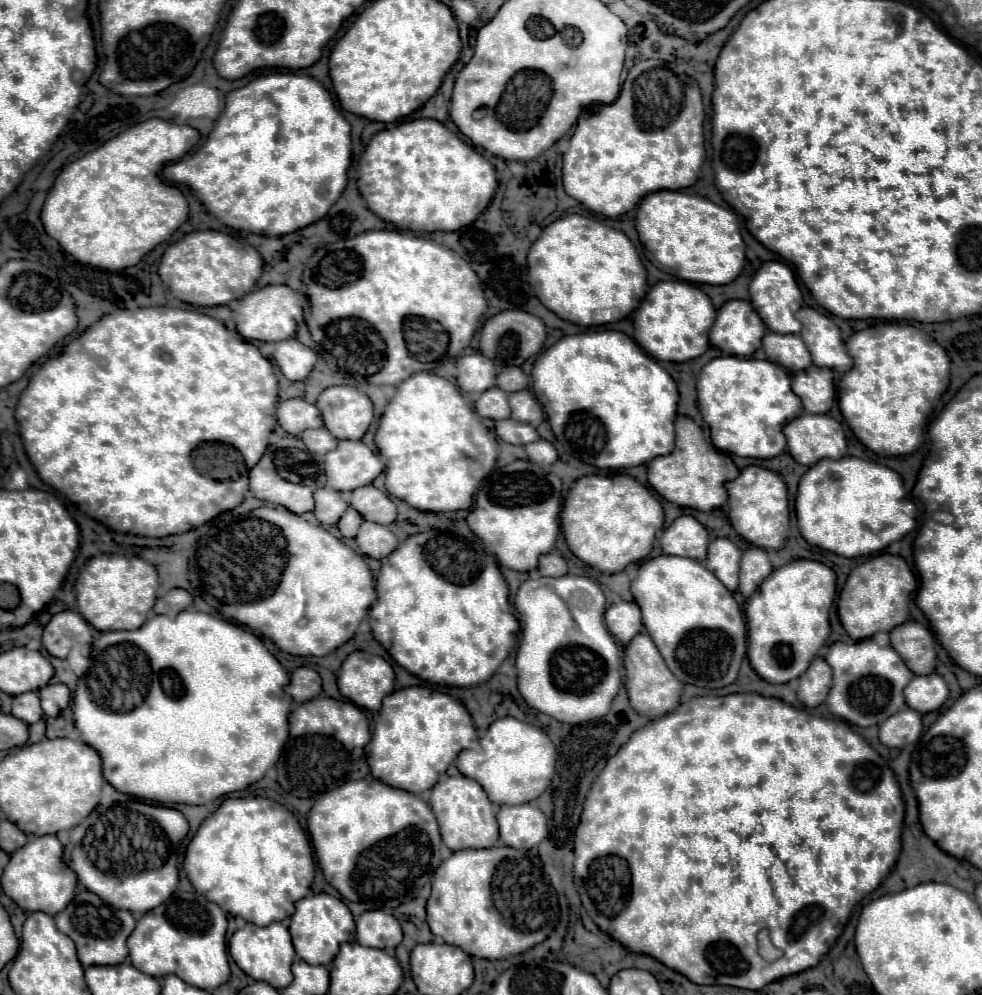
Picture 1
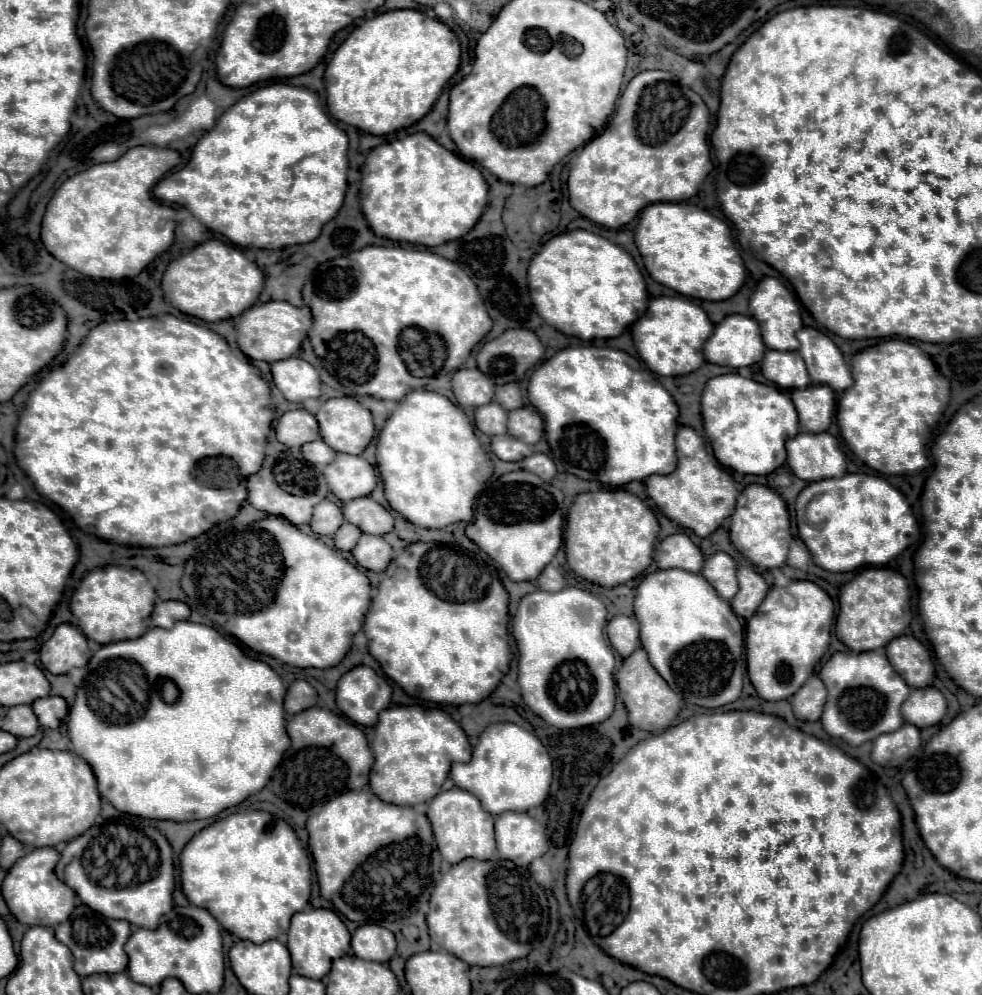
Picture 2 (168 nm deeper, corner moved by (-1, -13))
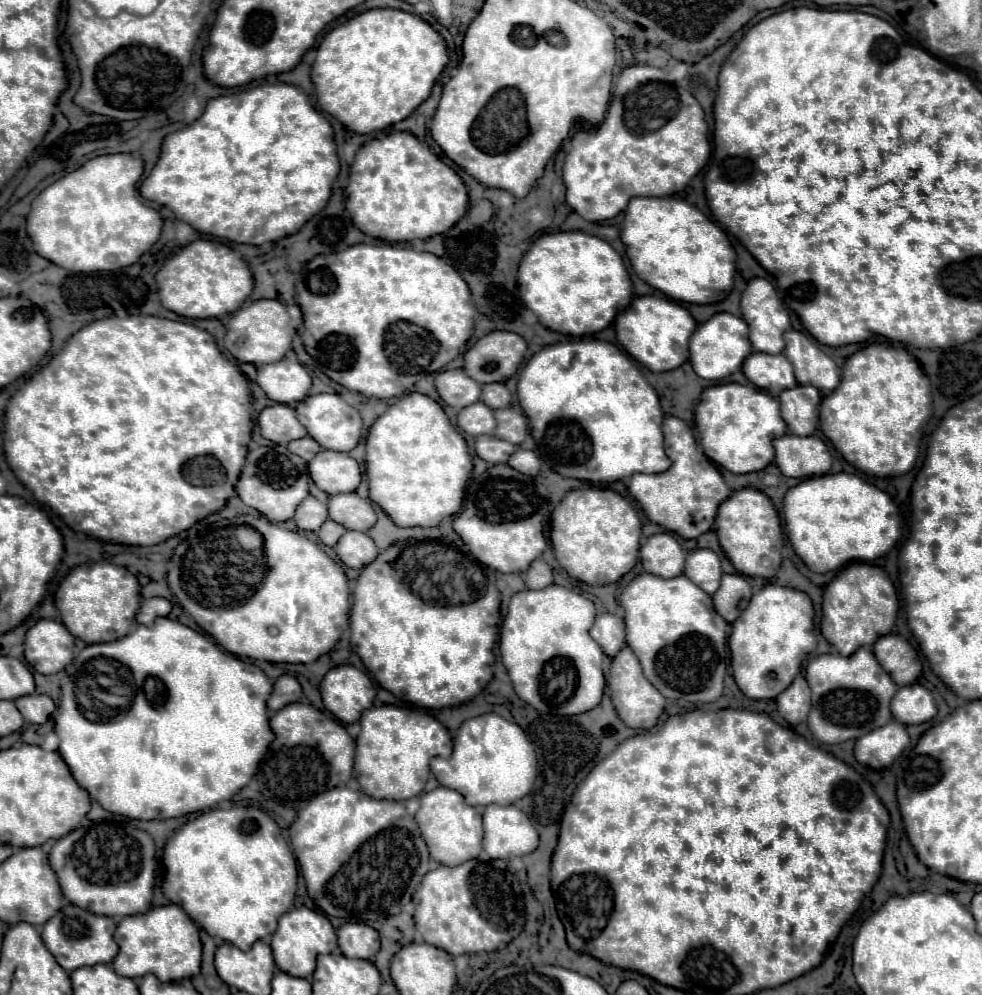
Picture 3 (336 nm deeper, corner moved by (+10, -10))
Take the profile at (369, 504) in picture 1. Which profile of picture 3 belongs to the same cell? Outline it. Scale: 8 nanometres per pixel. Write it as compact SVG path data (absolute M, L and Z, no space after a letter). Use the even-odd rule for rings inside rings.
M356 493L332 495L328 501L330 519L346 529L368 531L376 523L376 513L370 501L360 499Z

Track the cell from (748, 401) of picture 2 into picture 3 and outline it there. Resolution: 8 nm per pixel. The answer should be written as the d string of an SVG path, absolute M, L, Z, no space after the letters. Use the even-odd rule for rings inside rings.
M740 383L706 387L700 395L694 417L704 453L732 473L752 473L764 469L774 459L772 439L786 433L786 423L780 415L780 401L756 387Z

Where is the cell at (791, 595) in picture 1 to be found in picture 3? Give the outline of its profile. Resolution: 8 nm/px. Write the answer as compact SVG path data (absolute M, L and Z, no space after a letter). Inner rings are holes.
M772 583L764 585L758 593L754 593L746 611L732 623L732 635L728 639L728 647L732 651L732 675L740 691L750 699L774 699L800 673L802 659L816 649L812 599L804 591L792 587L782 587Z

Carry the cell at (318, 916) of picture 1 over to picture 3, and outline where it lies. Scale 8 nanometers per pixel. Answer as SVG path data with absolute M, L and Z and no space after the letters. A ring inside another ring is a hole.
M308 907L292 909L284 913L278 919L278 929L272 935L272 951L274 951L274 961L280 971L292 975L292 977L302 977L302 979L312 979L314 967L316 967L316 957L320 953L330 953L336 949L336 931L332 923L328 921L326 915L312 911Z

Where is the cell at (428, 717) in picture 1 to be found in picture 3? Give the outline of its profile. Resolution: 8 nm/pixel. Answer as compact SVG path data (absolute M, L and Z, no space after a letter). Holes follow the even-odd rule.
M395 705L366 709L360 719L360 735L356 739L354 777L362 791L374 799L404 801L422 793L430 775L430 759L450 755L452 737L448 729L428 712ZM360 749L360 763L358 763Z

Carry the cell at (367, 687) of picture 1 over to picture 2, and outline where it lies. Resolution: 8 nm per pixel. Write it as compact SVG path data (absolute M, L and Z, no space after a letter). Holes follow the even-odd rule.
M355 666L347 674L343 674L337 682L337 706L349 720L353 720L359 726L375 726L377 714L385 710L389 702L391 702L391 686L387 684L385 678L377 676L369 666Z

